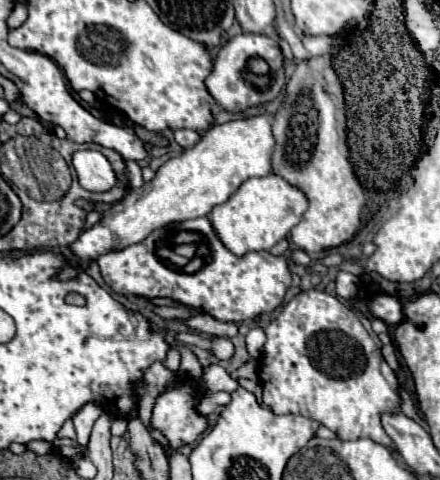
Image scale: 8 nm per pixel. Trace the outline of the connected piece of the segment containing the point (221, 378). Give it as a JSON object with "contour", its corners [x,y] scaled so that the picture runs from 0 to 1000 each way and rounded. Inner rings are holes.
{"contour":[[[495,756],[473,760],[464,769],[459,785],[464,785],[477,815],[518,815],[518,819],[527,819],[527,815],[541,810],[541,794],[527,790],[527,781]]]}

